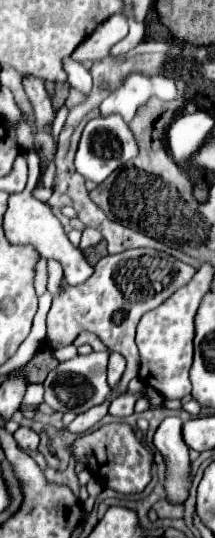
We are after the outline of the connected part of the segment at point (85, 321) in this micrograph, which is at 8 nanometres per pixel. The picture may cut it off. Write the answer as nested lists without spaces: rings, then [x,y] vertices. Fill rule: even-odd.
[[[134,248],[134,250],[126,250],[112,256],[108,254],[100,258],[100,262],[94,266],[94,274],[84,284],[68,286],[64,292],[54,296],[54,302],[66,302],[66,304],[52,304],[50,314],[72,314],[74,328],[78,332],[82,330],[94,332],[108,350],[120,352],[126,358],[124,374],[107,397],[110,402],[126,392],[129,382],[138,376],[140,360],[138,360],[138,348],[134,342],[138,320],[148,310],[160,306],[178,288],[182,288],[194,276],[194,272],[196,270],[192,266],[180,260],[174,260],[172,256],[164,252],[158,252],[152,248]],[[118,282],[126,284],[126,298]]]

